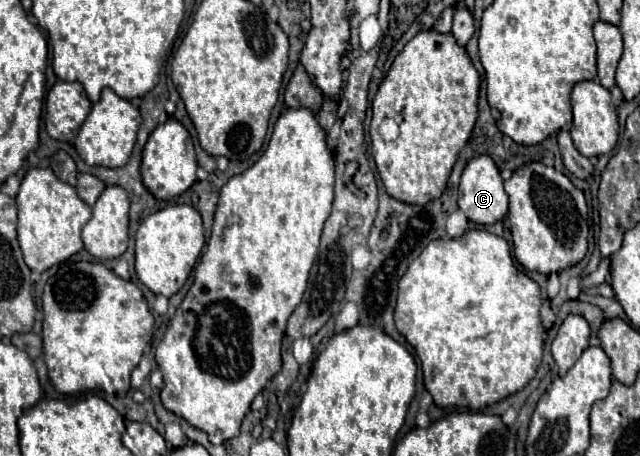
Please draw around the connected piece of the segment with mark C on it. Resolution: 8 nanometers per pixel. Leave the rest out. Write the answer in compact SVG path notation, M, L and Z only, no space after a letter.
M476 156L466 164L462 178L460 178L458 192L460 192L458 194L458 206L466 214L468 220L472 220L480 226L488 226L488 224L496 224L496 222L506 218L508 196L504 192L502 176L500 176L500 172L498 172L498 168L490 156Z

